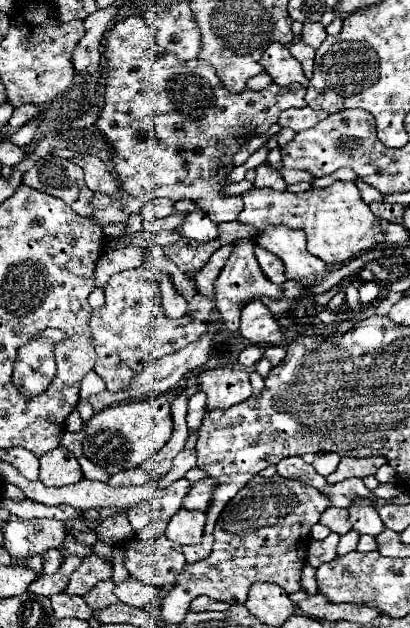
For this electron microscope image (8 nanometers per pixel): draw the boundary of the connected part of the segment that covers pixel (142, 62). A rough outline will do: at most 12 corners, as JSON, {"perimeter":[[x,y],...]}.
{"perimeter":[[142,16],[106,40],[118,224],[154,198],[196,200],[220,224],[232,156],[306,88],[232,94],[180,62]]}

